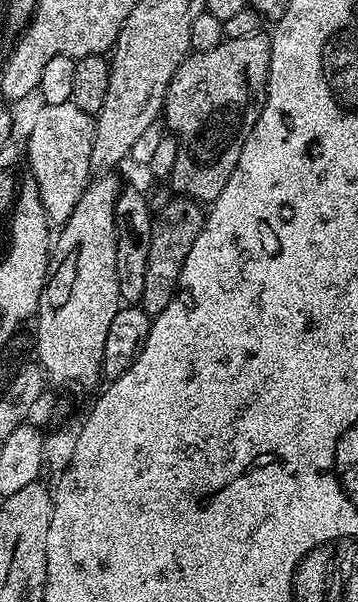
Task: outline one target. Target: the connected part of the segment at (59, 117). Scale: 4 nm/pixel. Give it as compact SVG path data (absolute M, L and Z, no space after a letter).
M70 100L60 104L42 105L38 109L28 135L28 143L26 147L24 145L24 157L25 160L30 160L29 174L38 184L46 220L51 226L61 227L66 224L68 215L72 215L76 203L80 203L80 195L84 195L92 180L90 160L95 120L91 114L80 110Z

